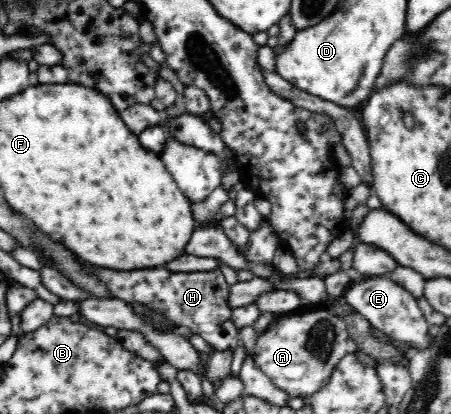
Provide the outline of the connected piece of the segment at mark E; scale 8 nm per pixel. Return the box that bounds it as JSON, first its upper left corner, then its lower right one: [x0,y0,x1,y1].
[343,276,433,351]

